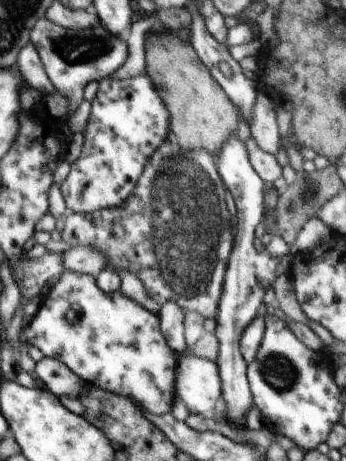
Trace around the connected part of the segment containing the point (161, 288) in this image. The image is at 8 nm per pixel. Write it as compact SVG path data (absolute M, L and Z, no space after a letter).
M170 138L150 157L144 172L136 191L124 206L95 211L93 214L67 212L61 237L72 248L84 246L102 251L108 259L109 269L127 269L135 273L148 295L160 305L174 301L184 312L198 311L205 319L215 318L235 236L229 222L230 214L225 208L226 188L222 185L215 158L202 149L186 153Z

